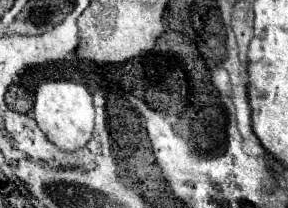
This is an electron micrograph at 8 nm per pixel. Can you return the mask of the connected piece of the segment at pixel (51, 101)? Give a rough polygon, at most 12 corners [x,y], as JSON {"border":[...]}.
{"border":[[81,83],[39,85],[33,119],[57,149],[93,135],[95,109]]}

